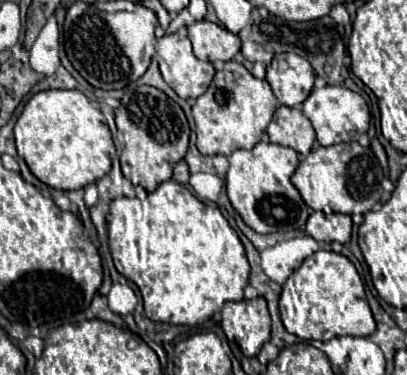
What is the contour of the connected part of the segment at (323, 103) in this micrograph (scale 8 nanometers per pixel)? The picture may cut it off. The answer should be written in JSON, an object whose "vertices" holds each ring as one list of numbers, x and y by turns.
{"vertices":[[342,86,314,88,310,92,310,96,304,100,302,112,312,122,314,130,316,130,316,138,322,146,358,140,368,130,368,124,370,124,370,112,368,112,364,98]]}

